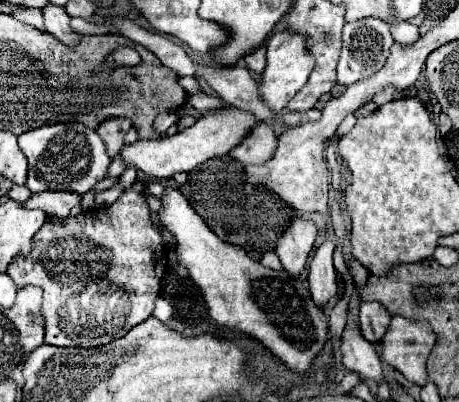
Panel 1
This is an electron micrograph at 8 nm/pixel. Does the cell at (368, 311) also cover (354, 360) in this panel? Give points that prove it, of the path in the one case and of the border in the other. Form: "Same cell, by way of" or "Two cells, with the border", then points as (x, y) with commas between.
Two cells, with the border (357, 319), (358, 327), (360, 327), (360, 331), (363, 335), (363, 338), (377, 346)

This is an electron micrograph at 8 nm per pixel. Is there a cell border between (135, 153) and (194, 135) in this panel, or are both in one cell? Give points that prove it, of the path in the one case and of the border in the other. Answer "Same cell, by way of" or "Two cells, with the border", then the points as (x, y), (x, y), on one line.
Same cell, by way of (165, 149)

